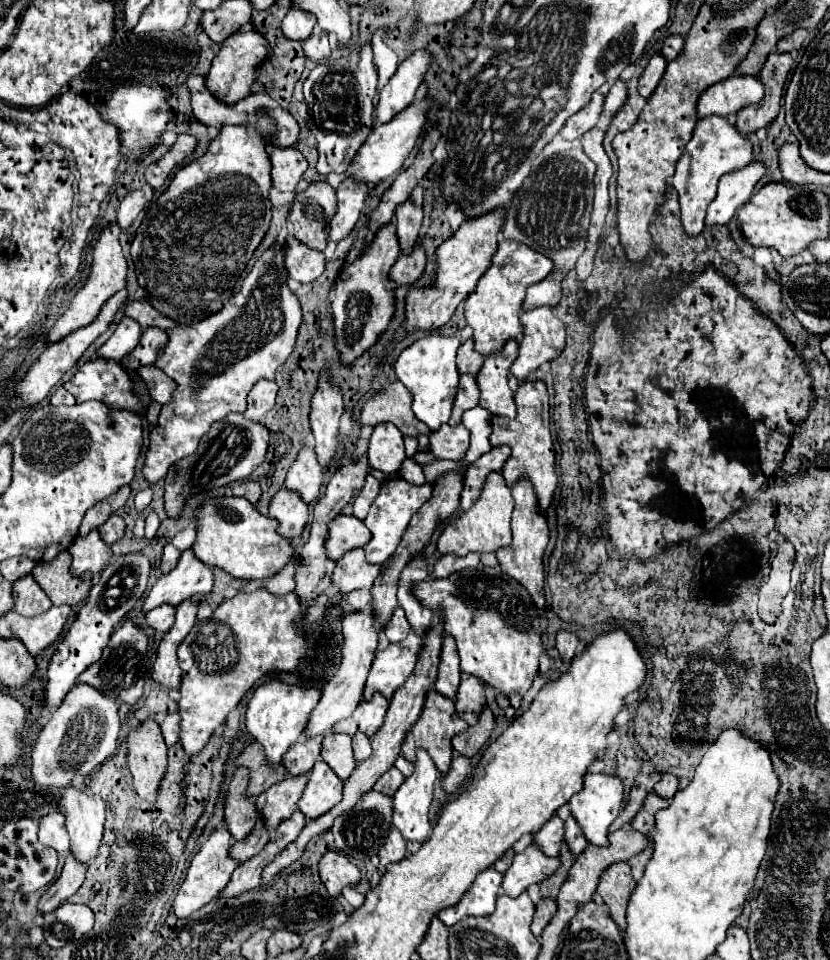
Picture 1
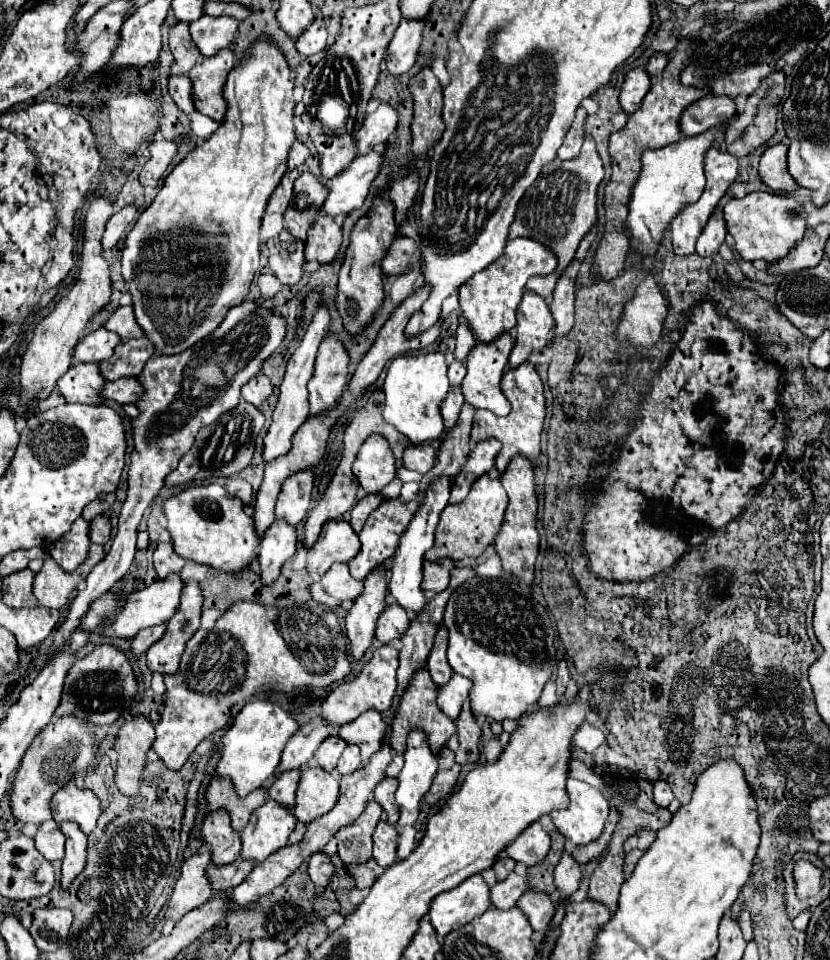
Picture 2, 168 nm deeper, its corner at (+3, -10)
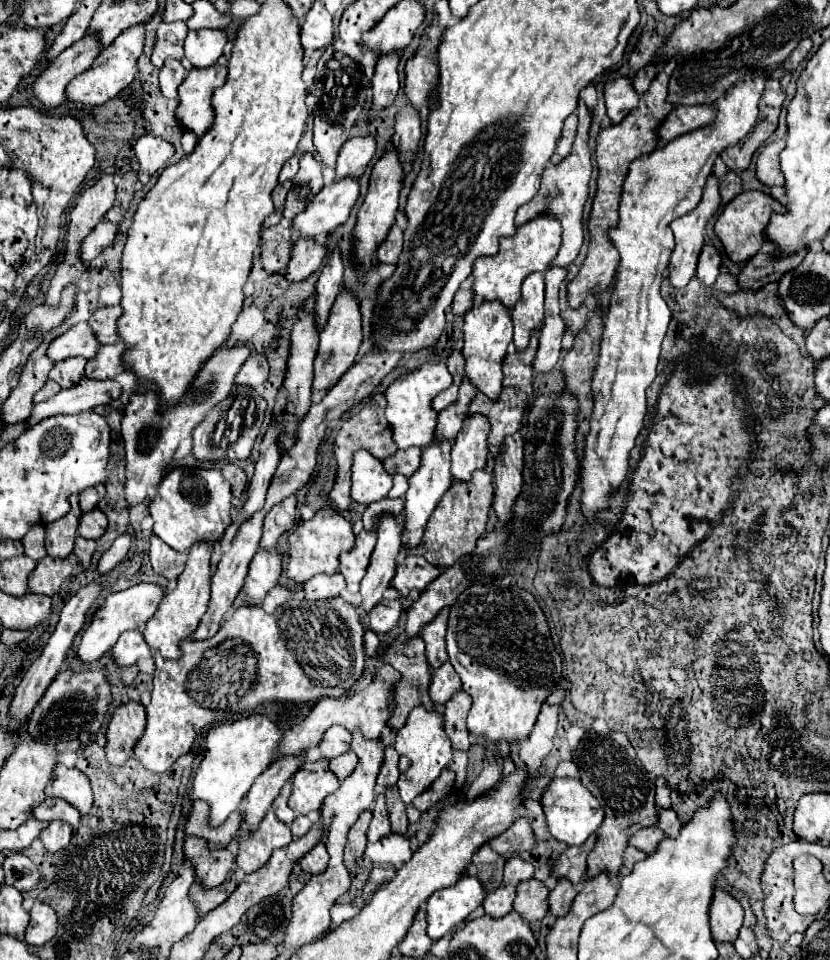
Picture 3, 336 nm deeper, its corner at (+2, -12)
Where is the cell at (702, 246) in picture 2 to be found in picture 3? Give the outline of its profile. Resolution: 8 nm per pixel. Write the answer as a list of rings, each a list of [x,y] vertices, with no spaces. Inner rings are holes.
[[[707,242],[701,250],[701,256],[699,256],[699,266],[697,266],[697,278],[705,284],[705,286],[711,286],[719,274],[719,268],[721,268],[721,254],[719,250]]]

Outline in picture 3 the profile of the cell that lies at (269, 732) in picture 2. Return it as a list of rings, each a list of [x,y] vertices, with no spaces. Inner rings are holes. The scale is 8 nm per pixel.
[[[253,714],[239,718],[235,722],[225,722],[213,730],[209,730],[205,738],[205,756],[195,770],[191,800],[205,800],[211,808],[209,824],[219,826],[227,820],[231,812],[235,812],[241,800],[247,796],[251,784],[265,768],[277,758],[279,742],[283,740],[283,732],[277,724],[273,724],[265,714]]]

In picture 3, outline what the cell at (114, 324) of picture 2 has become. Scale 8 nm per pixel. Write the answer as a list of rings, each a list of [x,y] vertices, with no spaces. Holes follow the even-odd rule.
[[[107,306],[107,308],[97,308],[91,318],[89,324],[95,332],[95,336],[99,336],[101,344],[115,344],[119,342],[119,334],[117,334],[117,320],[121,316],[121,306]]]

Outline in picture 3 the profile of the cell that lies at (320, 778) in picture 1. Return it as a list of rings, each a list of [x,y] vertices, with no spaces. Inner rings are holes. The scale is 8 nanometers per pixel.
[[[325,760],[305,762],[291,780],[289,806],[299,816],[307,816],[309,812],[319,812],[323,800],[337,788],[339,780],[329,770],[329,764]]]

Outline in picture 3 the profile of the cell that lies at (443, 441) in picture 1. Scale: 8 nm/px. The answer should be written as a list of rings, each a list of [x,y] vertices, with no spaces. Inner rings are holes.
[[[421,448],[397,450],[393,456],[383,460],[383,466],[387,468],[389,474],[403,474],[403,476],[413,476],[419,470],[419,464],[421,464]]]

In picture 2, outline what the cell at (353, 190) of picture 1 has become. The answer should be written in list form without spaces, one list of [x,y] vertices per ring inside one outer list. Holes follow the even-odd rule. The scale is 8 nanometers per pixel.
[[[320,214],[314,220],[314,226],[310,228],[310,236],[304,242],[304,252],[306,252],[306,262],[318,262],[318,264],[328,264],[336,258],[336,252],[340,250],[342,244],[342,228],[336,224],[334,218]]]

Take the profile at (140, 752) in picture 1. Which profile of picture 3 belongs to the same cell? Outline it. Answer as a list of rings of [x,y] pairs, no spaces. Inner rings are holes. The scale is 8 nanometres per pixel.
[[[139,702],[123,704],[115,710],[109,726],[107,726],[107,760],[113,766],[123,766],[131,756],[133,748],[143,736],[147,726],[145,708]]]

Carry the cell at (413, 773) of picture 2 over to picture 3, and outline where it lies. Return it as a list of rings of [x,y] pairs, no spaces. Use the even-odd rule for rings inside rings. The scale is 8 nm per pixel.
[[[413,708],[409,718],[407,718],[407,724],[403,726],[403,730],[397,732],[393,748],[397,750],[397,754],[407,756],[411,760],[411,766],[399,776],[399,782],[397,782],[403,804],[411,804],[411,800],[415,796],[419,796],[423,790],[427,790],[431,786],[431,782],[449,764],[451,754],[453,754],[451,742],[447,740],[447,734],[443,730],[443,714],[441,714],[441,710],[429,712],[425,708]]]

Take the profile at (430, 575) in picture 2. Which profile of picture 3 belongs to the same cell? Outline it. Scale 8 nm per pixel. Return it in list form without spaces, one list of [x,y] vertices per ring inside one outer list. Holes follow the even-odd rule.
[[[401,554],[397,562],[397,574],[395,574],[393,586],[403,596],[409,596],[413,590],[421,594],[439,574],[441,574],[439,568],[423,560],[423,556]]]

